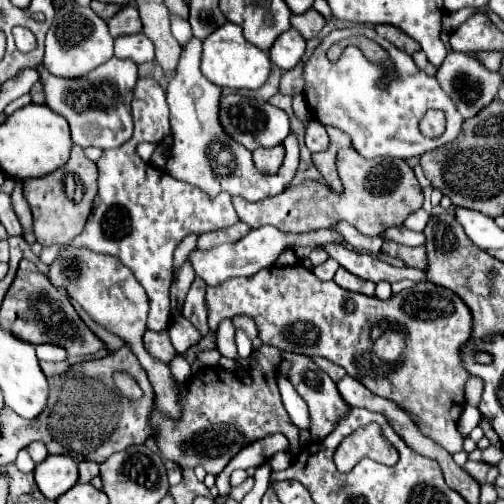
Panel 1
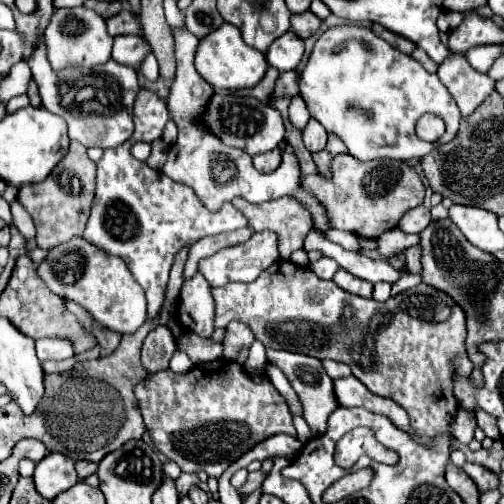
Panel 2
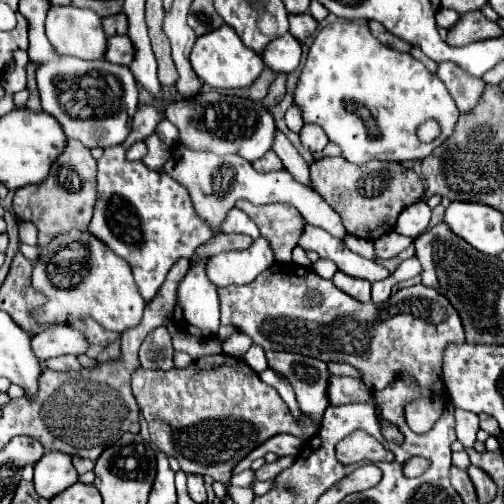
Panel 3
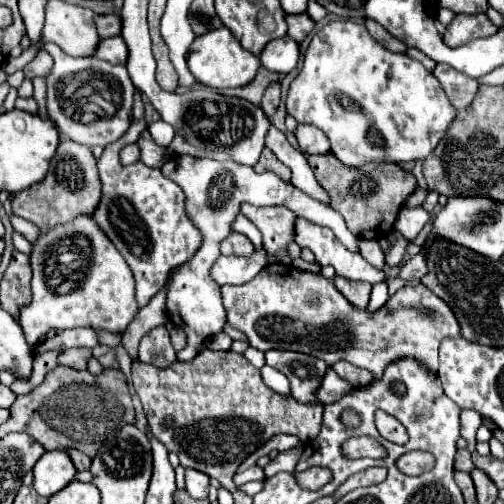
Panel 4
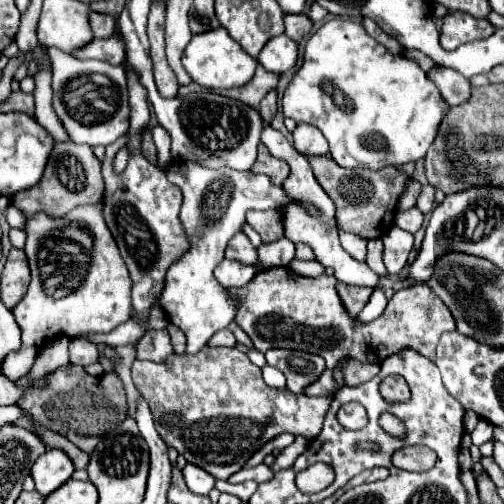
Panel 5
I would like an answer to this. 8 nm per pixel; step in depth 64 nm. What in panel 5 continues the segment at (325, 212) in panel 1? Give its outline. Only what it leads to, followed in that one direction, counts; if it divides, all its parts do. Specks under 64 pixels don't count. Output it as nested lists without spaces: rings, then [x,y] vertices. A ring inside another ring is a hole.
[[[312,156],[308,160],[312,164],[312,172],[316,180],[326,190],[326,194],[334,200],[336,220],[340,220],[340,226],[346,232],[370,240],[382,236],[382,220],[384,220],[384,232],[392,228],[398,198],[402,196],[410,176],[398,172],[394,166],[370,170],[370,168],[342,168],[330,156]],[[272,208],[272,210],[258,210],[258,212],[248,212],[246,222],[260,232],[264,244],[276,242],[284,238],[284,216],[282,210]]]

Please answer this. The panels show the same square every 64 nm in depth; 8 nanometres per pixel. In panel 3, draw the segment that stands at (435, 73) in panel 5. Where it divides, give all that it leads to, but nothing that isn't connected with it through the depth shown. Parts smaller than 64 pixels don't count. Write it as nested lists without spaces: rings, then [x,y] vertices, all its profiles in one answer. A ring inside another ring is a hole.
[[[454,62],[438,64],[438,72],[436,74],[446,84],[448,92],[452,94],[452,98],[456,100],[458,110],[464,112],[464,114],[470,112],[478,104],[480,96],[484,94],[486,82],[482,78],[476,78],[476,76],[468,74],[466,70],[462,70]]]

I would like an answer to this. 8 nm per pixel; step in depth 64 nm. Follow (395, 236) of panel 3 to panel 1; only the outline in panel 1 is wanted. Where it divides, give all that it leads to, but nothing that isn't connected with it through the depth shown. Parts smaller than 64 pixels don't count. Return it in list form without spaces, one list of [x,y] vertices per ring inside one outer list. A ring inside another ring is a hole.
[[[392,226],[384,232],[384,238],[386,240],[396,240],[398,244],[404,244],[404,246],[422,246],[426,242],[426,236],[424,232],[412,232],[404,226]]]

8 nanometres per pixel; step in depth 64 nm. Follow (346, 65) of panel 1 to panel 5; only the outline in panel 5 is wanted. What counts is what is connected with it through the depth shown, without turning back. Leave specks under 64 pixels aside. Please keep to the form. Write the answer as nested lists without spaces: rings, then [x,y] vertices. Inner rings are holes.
[[[334,18],[330,22],[326,22],[306,44],[306,52],[304,52],[304,64],[302,68],[296,72],[296,76],[290,80],[286,94],[282,98],[282,108],[284,108],[284,116],[296,120],[296,122],[306,122],[316,126],[328,140],[330,144],[330,156],[336,160],[336,164],[340,164],[342,168],[384,168],[388,164],[392,166],[402,166],[406,162],[416,162],[420,158],[426,156],[428,148],[432,146],[432,142],[438,136],[438,126],[444,120],[444,116],[448,114],[450,106],[446,104],[444,96],[440,94],[440,90],[436,88],[436,84],[428,78],[428,74],[410,58],[402,56],[402,54],[390,54],[382,44],[378,44],[372,36],[366,34],[364,26],[360,22],[354,22],[350,18]]]

